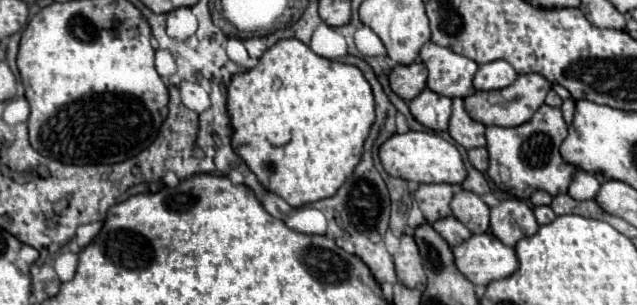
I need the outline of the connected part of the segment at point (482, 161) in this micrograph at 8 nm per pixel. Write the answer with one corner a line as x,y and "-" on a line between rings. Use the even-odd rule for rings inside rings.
484,147
470,149
470,151
468,151
468,161
470,161
472,167
476,167
480,173
486,173
486,169
488,169
488,151
486,151

